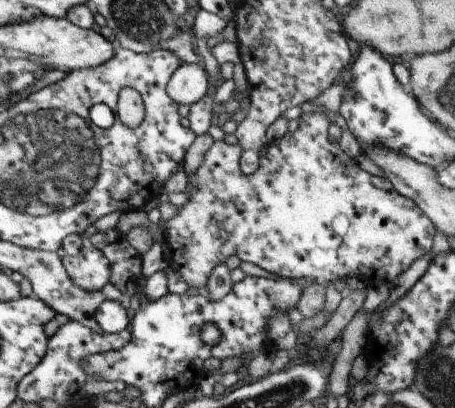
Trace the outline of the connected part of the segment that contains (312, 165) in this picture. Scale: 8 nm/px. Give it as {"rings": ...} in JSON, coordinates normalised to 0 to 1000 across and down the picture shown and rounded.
{"rings":[[[697,275],[695,279],[662,279],[655,287],[657,311],[648,321],[629,324],[615,341],[602,350],[587,353],[585,375],[569,375],[569,402],[563,419],[536,429],[525,407],[525,385],[534,365],[527,353],[497,353],[492,343],[473,346],[448,375],[444,400],[411,429],[411,451],[407,453],[404,488],[409,495],[393,507],[389,520],[371,537],[360,542],[365,559],[365,588],[358,600],[358,630],[367,654],[391,667],[400,689],[411,703],[448,703],[459,669],[479,647],[492,647],[499,630],[519,625],[527,640],[545,640],[580,659],[585,669],[598,669],[604,676],[640,684],[695,684],[703,696],[710,691],[732,691],[738,684],[758,679],[782,679],[798,684],[804,703],[831,696],[835,691],[855,694],[875,672],[892,662],[899,650],[923,627],[941,620],[954,581],[954,549],[930,525],[930,517],[903,490],[879,478],[862,456],[846,429],[815,429],[791,414],[776,390],[760,380],[752,365],[743,363],[738,348],[725,348],[716,333],[721,321],[732,316],[725,297]]]}

